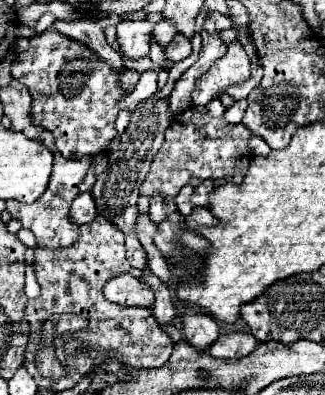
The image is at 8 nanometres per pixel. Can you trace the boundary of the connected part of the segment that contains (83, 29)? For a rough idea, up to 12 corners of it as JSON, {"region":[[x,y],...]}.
{"region":[[55,21],[59,33],[87,45],[109,65],[123,65],[93,21]]}

